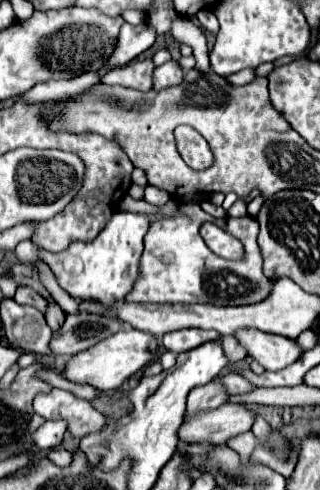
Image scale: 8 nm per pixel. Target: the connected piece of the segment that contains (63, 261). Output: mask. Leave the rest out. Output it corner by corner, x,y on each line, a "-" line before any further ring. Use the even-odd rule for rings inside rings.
117,210
99,236
91,242
75,242
61,254
47,254
39,250
41,260
53,270
59,286
73,298
97,300
101,304
111,304
125,300
139,278
139,260
143,254
143,236
149,228
149,220
143,214
131,214

